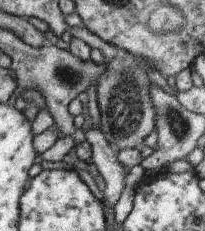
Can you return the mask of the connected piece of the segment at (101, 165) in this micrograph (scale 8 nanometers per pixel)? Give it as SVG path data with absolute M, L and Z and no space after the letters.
M92 125L87 130L81 129L93 152L91 162L94 163L98 172L104 177L104 182L106 182L102 201L103 209L114 210L129 172L122 168L122 164L118 160L118 154L116 154L116 148L106 140L104 133L99 128Z

